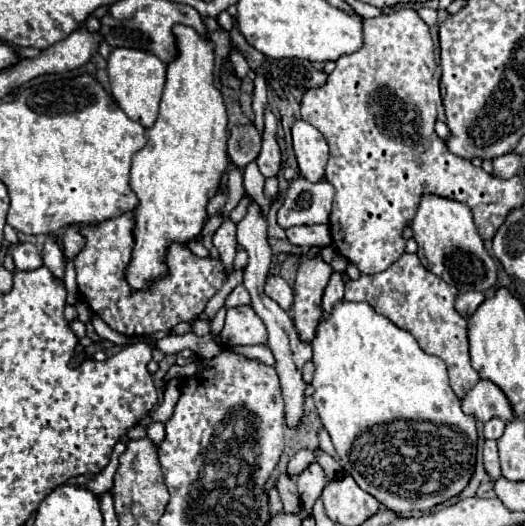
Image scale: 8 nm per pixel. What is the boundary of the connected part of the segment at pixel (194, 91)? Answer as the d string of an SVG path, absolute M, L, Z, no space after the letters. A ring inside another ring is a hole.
M176 25L174 27L174 35L176 35L176 43L178 43L178 49L180 49L180 57L176 61L172 61L172 65L168 65L168 75L166 75L166 87L164 87L164 95L162 95L162 103L160 103L160 115L154 123L152 129L148 129L148 143L132 157L132 169L130 169L130 187L132 191L136 193L138 197L138 207L134 209L134 249L132 249L132 259L124 271L126 275L126 281L130 285L132 291L146 291L152 287L154 281L162 279L168 275L168 265L166 265L166 257L168 257L168 249L172 243L178 243L182 247L188 247L190 241L198 241L202 239L202 229L208 221L208 213L206 213L206 207L208 207L208 201L220 191L220 183L222 183L222 177L230 165L228 161L228 127L226 127L226 107L224 107L224 101L222 101L222 95L220 91L212 85L214 83L214 49L212 49L212 41L204 41L194 29L190 27L184 27L184 25Z

